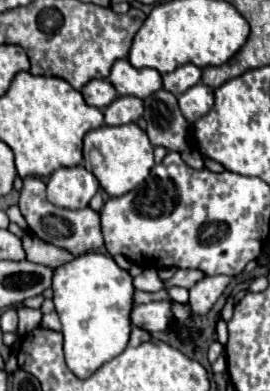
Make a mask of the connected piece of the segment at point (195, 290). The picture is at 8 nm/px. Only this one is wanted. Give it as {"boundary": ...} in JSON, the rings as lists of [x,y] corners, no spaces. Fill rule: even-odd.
{"boundary":[[[207,276],[189,290],[189,306],[197,316],[205,316],[235,276]]]}

